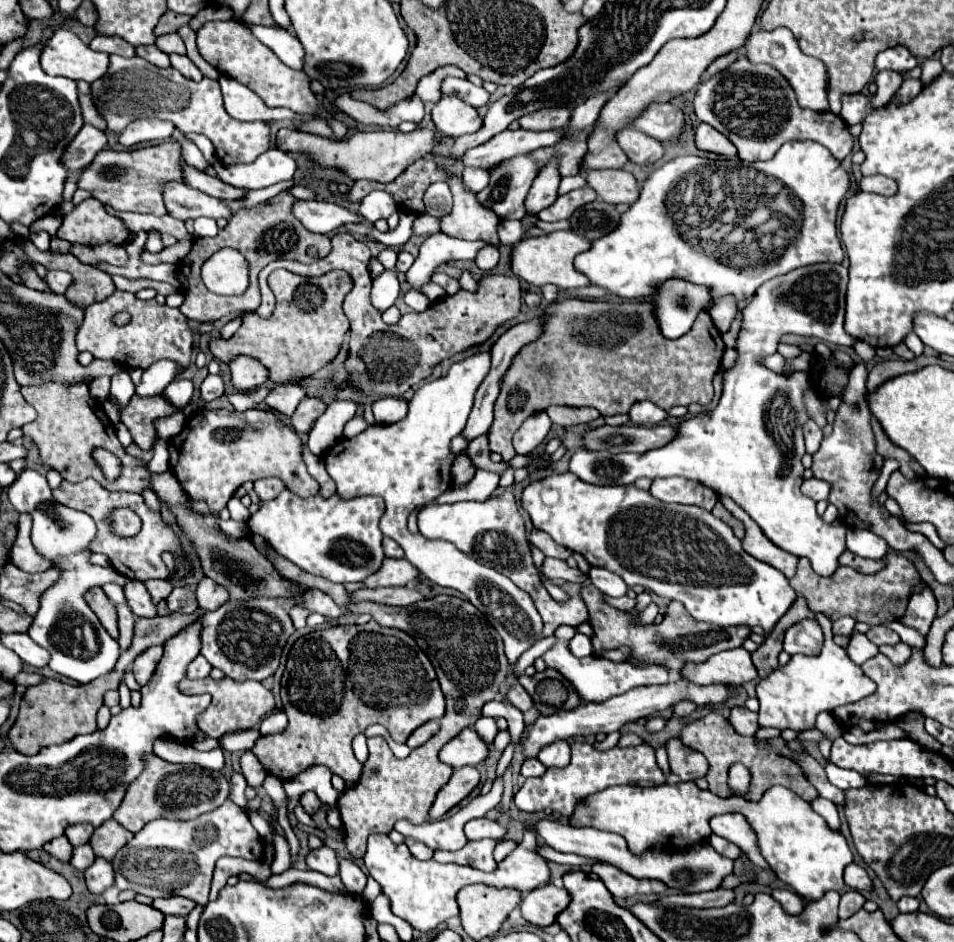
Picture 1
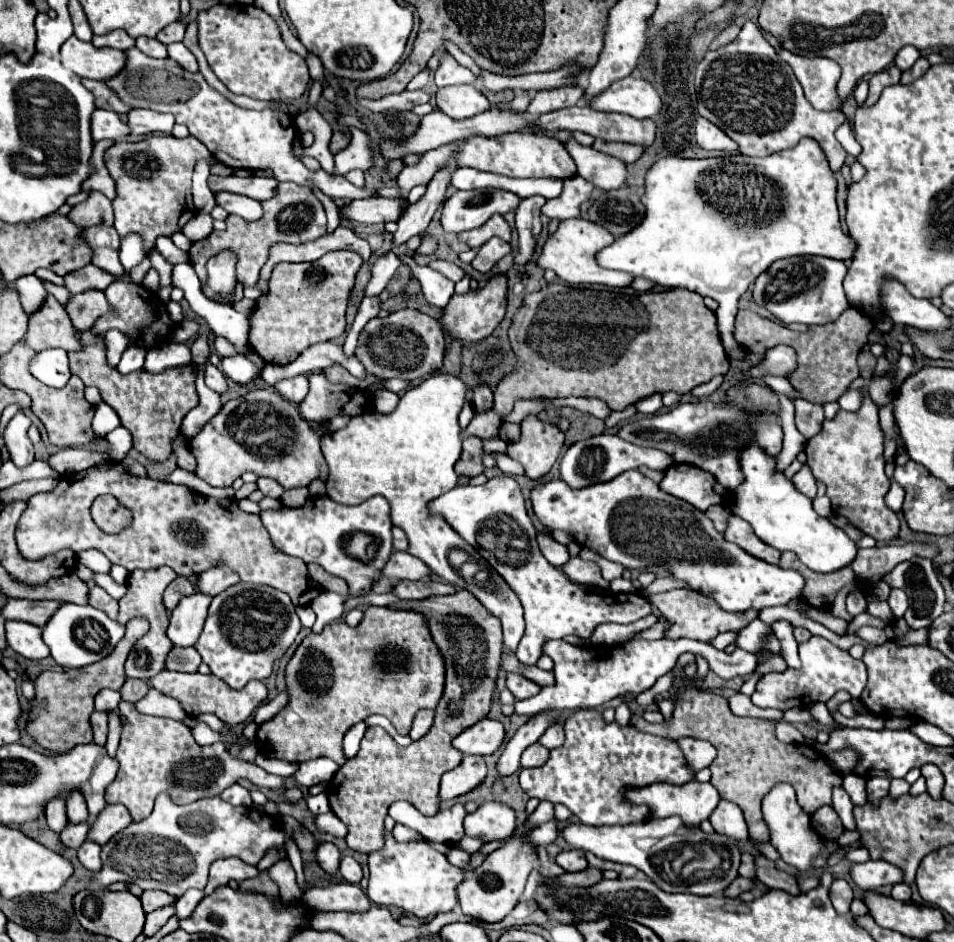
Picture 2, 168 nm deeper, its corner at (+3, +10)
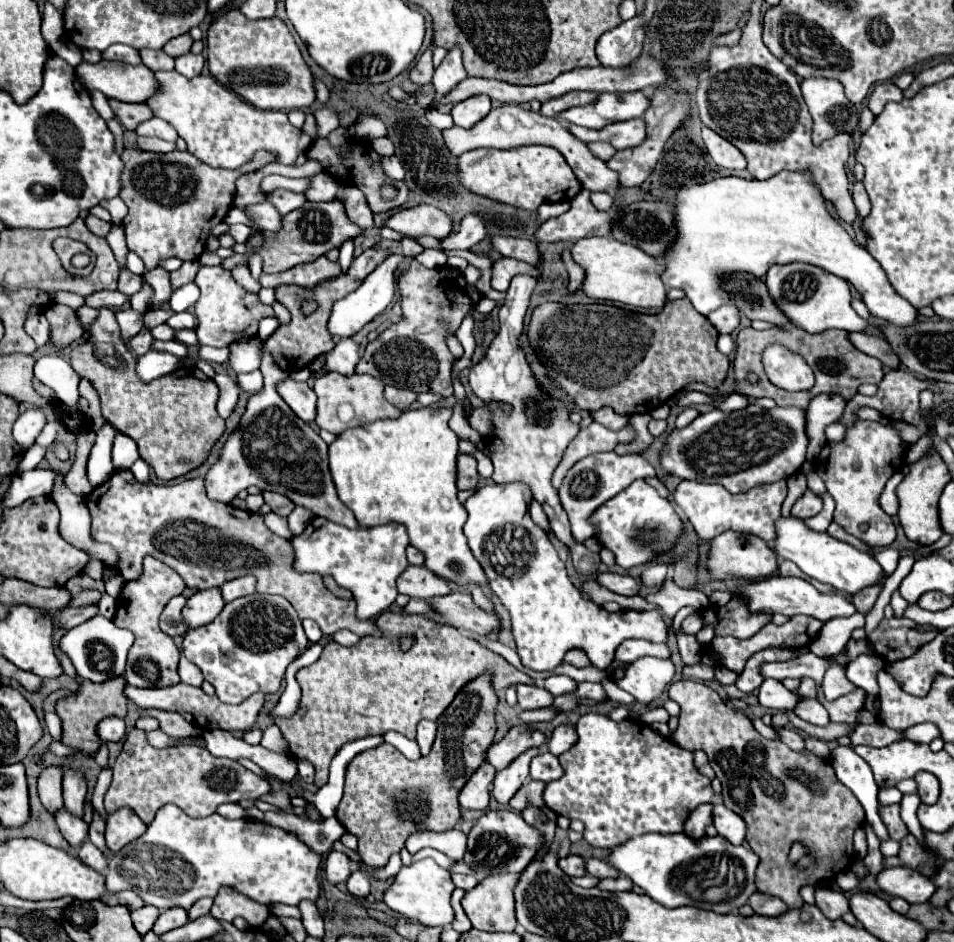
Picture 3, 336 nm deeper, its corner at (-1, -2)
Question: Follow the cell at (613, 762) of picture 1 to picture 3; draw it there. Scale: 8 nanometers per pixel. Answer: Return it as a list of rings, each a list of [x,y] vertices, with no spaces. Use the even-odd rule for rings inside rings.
[[[587,712],[577,720],[575,730],[579,736],[577,744],[561,754],[563,776],[545,784],[543,800],[545,806],[559,816],[581,820],[585,824],[583,834],[591,846],[611,848],[647,832],[681,832],[683,820],[693,808],[705,802],[715,802],[711,780],[697,772],[693,766],[693,754],[675,746],[669,738],[659,736],[645,722],[623,720],[617,724],[605,714]]]

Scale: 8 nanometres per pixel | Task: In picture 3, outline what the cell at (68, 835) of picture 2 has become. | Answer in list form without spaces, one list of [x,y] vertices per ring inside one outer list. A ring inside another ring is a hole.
[[[63,808],[63,810],[59,810],[59,812],[55,814],[55,820],[57,820],[57,826],[59,826],[63,838],[65,838],[71,846],[81,846],[81,844],[87,840],[89,824],[83,822],[81,818],[71,816],[71,814]]]

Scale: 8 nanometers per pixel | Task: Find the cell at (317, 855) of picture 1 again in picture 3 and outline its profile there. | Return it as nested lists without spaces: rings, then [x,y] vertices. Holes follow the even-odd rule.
[[[329,852],[327,860],[325,860],[325,874],[327,874],[327,882],[329,884],[341,884],[349,878],[351,874],[351,862],[347,858],[347,854],[343,852]]]

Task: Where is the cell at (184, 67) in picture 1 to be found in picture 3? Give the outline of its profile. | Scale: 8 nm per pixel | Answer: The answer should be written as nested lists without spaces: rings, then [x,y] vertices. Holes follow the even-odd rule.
[[[189,52],[189,54],[183,54],[183,56],[175,58],[175,70],[179,74],[183,74],[185,78],[199,76],[201,70],[203,70],[203,64],[205,64],[205,60],[203,60],[201,54],[191,54]]]

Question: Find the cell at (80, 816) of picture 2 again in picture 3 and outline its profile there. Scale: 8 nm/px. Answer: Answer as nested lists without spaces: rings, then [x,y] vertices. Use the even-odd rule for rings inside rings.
[[[67,770],[63,774],[63,798],[65,798],[65,808],[71,810],[77,818],[83,818],[85,810],[85,794],[87,794],[87,784],[81,772]]]

